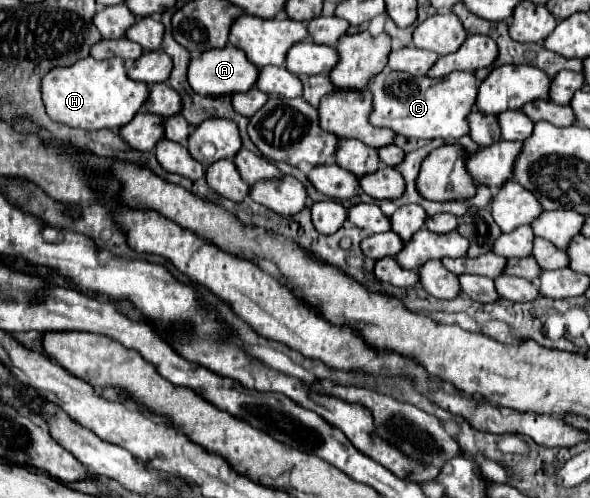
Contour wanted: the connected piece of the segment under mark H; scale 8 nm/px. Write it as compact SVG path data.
M88 56L70 66L54 66L50 72L42 76L40 90L46 112L52 120L82 130L116 130L128 124L140 110L148 94L148 84L130 80L126 76L122 58L96 60Z

